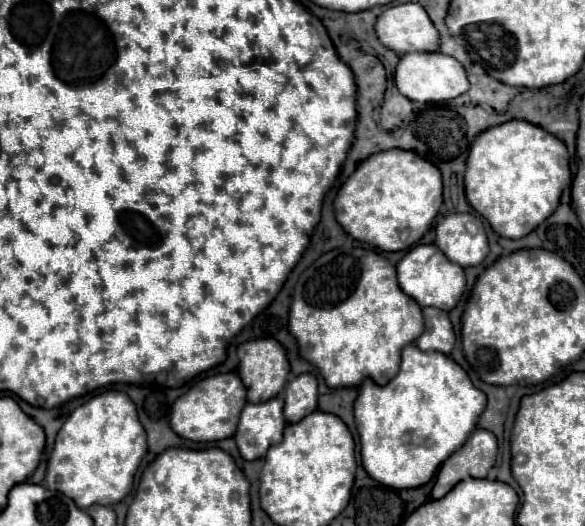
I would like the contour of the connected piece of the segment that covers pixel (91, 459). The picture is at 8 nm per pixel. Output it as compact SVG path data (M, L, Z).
M108 390L78 406L60 428L48 460L46 486L74 498L78 508L92 504L110 506L130 494L136 468L144 454L146 432L138 420L136 404L128 394Z

